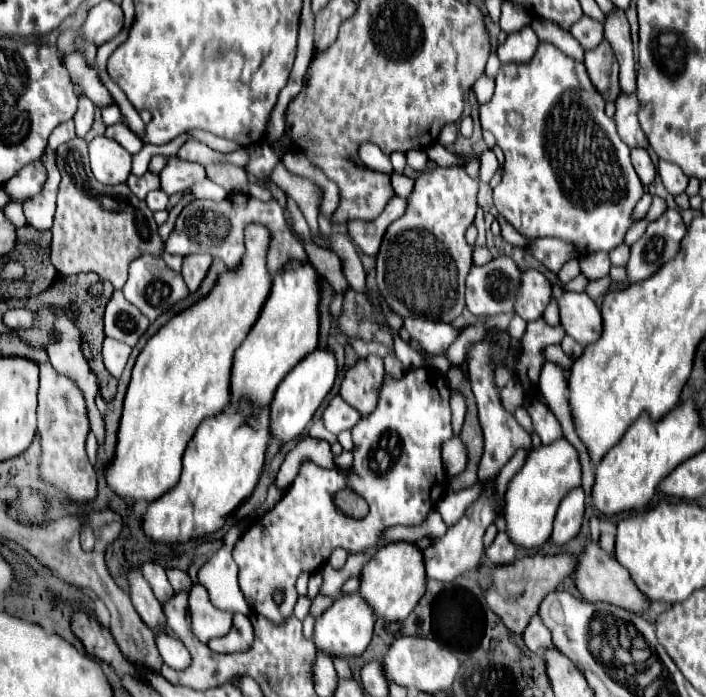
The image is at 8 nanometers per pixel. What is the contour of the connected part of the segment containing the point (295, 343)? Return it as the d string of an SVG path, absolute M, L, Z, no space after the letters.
M290 261L274 275L270 297L256 325L234 355L230 403L244 397L254 407L268 407L282 377L286 377L286 373L292 371L300 359L318 347L320 277L322 275L310 261Z

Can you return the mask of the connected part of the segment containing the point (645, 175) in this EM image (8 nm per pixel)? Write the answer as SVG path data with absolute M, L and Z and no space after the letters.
M642 147L632 149L632 165L634 165L634 169L636 169L642 185L644 187L652 185L652 181L656 177L656 167L654 167L650 155L646 153L646 149L642 149Z

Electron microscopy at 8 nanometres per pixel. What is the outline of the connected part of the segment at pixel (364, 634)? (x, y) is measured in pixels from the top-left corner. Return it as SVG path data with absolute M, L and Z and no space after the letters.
M360 593L342 595L338 597L314 623L314 643L316 647L328 655L342 655L342 657L354 657L364 653L372 639L372 627L374 627L374 611L372 607L360 597Z

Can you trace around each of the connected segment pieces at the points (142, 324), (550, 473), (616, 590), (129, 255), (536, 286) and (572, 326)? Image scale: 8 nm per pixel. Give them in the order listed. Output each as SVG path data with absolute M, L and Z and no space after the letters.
M114 291L110 301L106 303L104 313L104 331L106 337L112 337L116 341L122 341L130 347L134 347L140 339L140 335L148 329L150 321L124 299L122 291Z
M558 439L550 445L540 445L528 457L524 467L514 475L504 495L504 519L506 529L514 545L530 549L540 547L552 533L554 515L558 503L566 497L570 489L580 487L582 483L582 469L578 451L568 439Z
M596 543L586 545L584 551L578 555L576 573L572 575L572 579L580 595L590 603L604 601L604 603L612 603L622 609L628 609L632 613L642 613L648 607L648 599L644 597L644 593L640 593L640 589L636 589L634 581L630 579L630 573L614 557L604 553L604 549Z
M76 137L70 143L60 145L56 153L62 181L52 227L52 265L62 275L98 273L104 281L110 281L114 289L122 289L134 259L144 253L160 257L164 249L152 211L146 201L140 201L128 191L126 183L108 187L96 181L84 139Z
M536 269L522 271L520 281L520 293L516 295L516 315L520 315L524 321L536 321L542 317L550 301L550 281Z
M564 293L560 297L560 325L582 347L602 333L602 315L586 293Z

